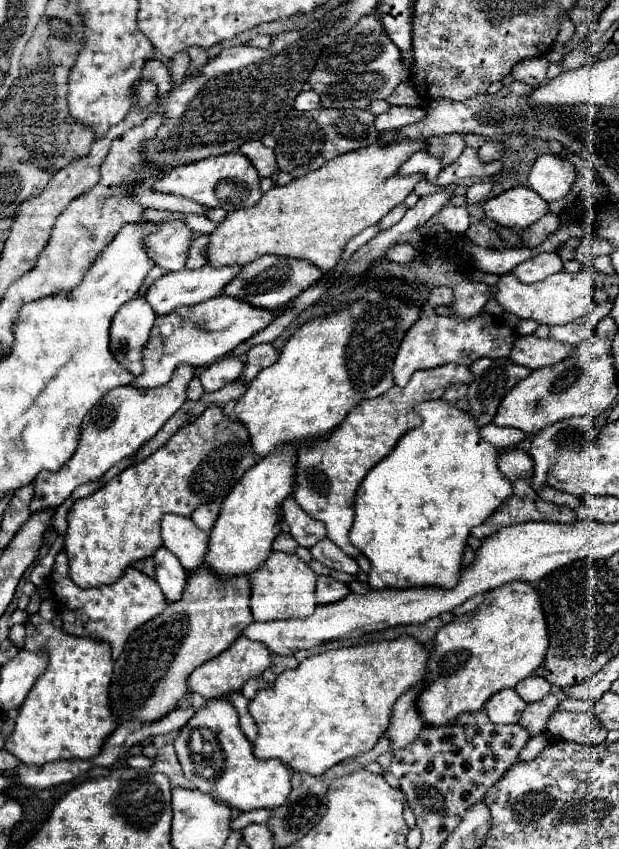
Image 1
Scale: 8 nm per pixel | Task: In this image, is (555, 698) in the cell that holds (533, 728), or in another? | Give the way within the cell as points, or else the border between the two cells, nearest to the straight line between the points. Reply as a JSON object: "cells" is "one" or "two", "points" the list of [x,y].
{"cells":"one","points":[[543,714]]}

